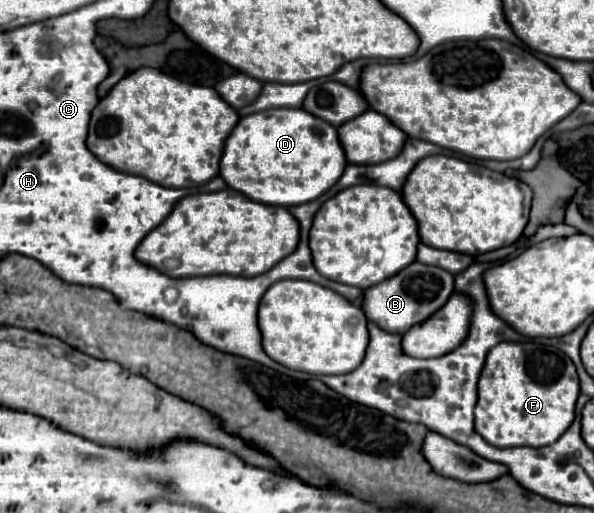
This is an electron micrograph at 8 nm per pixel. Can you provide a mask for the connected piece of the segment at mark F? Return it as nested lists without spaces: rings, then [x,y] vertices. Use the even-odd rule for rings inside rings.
[[[502,342],[488,352],[478,382],[476,432],[498,448],[548,446],[574,420],[578,392],[576,368],[564,352],[536,342]]]

